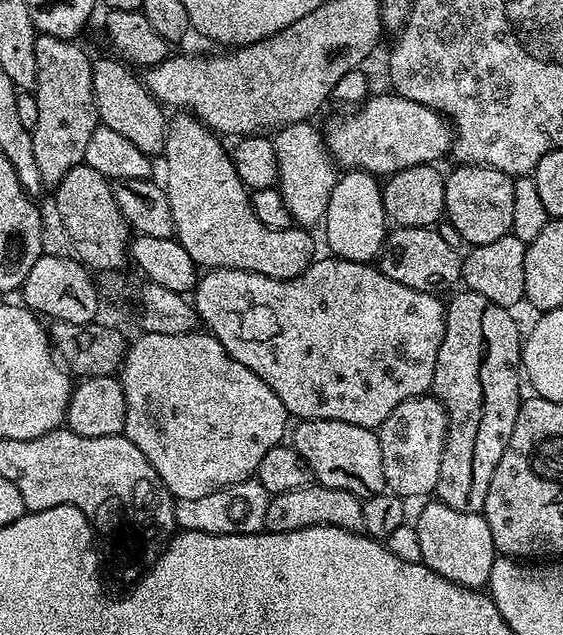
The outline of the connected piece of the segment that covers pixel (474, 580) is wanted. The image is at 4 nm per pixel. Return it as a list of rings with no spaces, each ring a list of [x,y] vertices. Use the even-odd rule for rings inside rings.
[[[432,502],[420,510],[419,517],[414,517],[413,525],[421,544],[421,563],[426,568],[463,588],[479,590],[486,585],[497,553],[489,522],[482,514],[453,510],[453,506]]]

